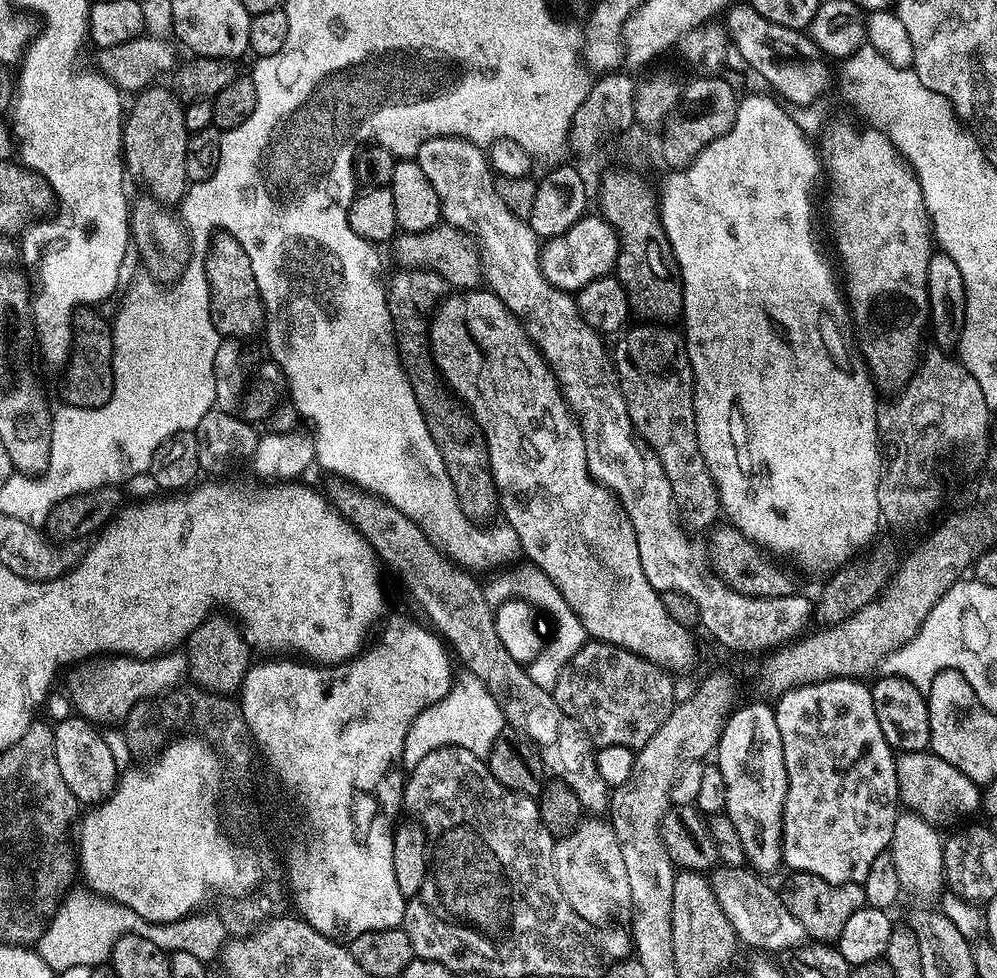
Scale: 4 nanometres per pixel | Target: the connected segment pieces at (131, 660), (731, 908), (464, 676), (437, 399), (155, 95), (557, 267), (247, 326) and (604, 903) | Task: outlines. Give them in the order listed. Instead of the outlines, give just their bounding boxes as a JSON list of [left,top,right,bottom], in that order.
[[68,650,188,726],[710,866,806,953],[405,670,506,770],[387,268,489,488],[124,86,190,206],[540,215,620,294],[203,231,266,338],[554,816,631,923]]

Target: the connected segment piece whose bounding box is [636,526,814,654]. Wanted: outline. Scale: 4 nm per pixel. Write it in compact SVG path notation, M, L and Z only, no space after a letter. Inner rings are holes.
M674 526L674 536L636 536L637 542L664 542L664 544L638 544L638 558L642 558L642 574L657 592L678 591L692 598L700 611L699 623L720 644L736 652L767 653L795 641L805 631L804 627L814 620L814 604L804 596L793 594L782 598L758 598L743 596L726 586L716 577L708 563L708 554L690 540L682 526ZM670 538L678 544L668 544Z

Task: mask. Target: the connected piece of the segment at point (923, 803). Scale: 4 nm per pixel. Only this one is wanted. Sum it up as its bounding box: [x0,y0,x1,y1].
[897,750,981,826]

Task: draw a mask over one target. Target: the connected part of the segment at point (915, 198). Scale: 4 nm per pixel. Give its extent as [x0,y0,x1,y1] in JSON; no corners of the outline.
[818,120,934,394]

